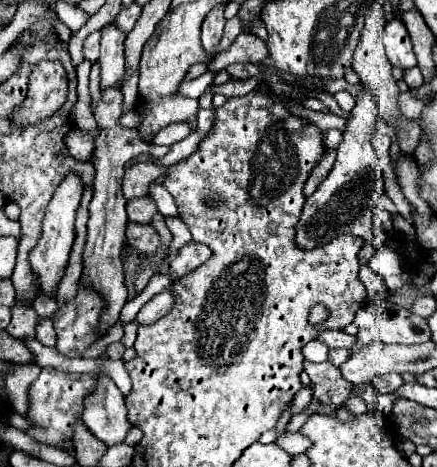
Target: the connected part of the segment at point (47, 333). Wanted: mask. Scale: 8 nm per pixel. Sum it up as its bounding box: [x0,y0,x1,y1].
[36,318,56,348]

